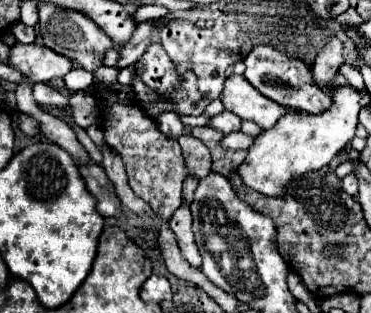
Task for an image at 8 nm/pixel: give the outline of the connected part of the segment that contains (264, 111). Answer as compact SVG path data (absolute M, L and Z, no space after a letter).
M231 74L225 82L221 102L225 110L237 114L241 120L251 120L259 124L263 130L273 128L281 116L299 112L287 106L279 106L277 102L271 102L271 98L263 98L263 94L259 94L243 76L235 74Z

